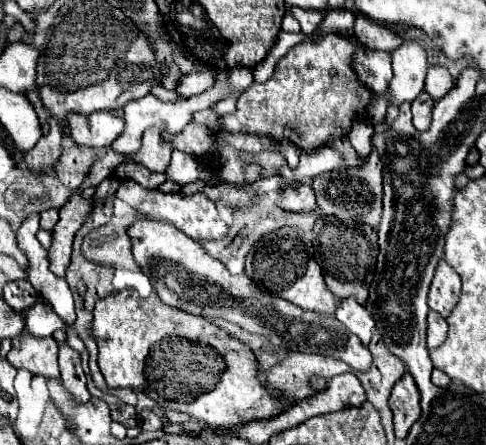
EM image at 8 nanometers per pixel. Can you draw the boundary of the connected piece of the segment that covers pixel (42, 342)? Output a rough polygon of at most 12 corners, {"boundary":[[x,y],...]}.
{"boundary":[[15,337],[7,361],[47,379],[59,377],[57,343]]}

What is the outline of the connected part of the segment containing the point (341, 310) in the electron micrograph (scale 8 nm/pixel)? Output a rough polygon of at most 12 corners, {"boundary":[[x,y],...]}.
{"boundary":[[353,297],[335,315],[367,347],[375,321]]}

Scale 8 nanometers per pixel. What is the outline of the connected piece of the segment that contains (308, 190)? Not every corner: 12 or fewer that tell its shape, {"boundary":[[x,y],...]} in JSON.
{"boundary":[[309,185],[283,191],[285,211],[307,213],[317,209],[317,195]]}

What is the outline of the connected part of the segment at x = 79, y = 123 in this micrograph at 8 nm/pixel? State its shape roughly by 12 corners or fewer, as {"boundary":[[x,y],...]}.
{"boundary":[[109,111],[69,113],[67,137],[83,147],[109,147],[123,119]]}

